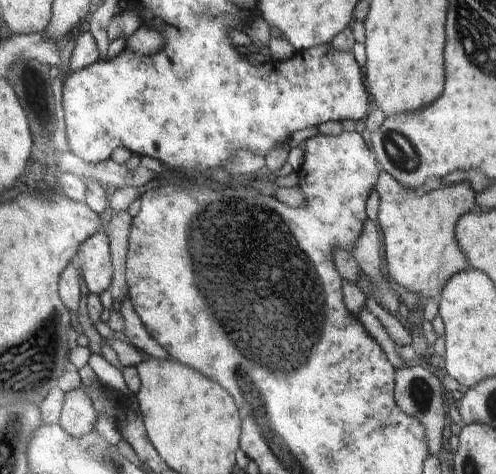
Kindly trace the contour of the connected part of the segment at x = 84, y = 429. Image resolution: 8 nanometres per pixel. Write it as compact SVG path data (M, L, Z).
M80 386L66 394L60 426L73 438L83 438L95 430L97 410L91 396Z

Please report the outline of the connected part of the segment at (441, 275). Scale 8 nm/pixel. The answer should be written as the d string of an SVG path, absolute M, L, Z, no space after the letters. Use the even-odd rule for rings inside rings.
M381 171L376 180L374 190L379 195L379 206L375 222L381 228L383 256L385 256L385 262L387 263L389 278L395 280L405 290L414 292L418 298L434 298L437 300L439 292L441 292L441 288L443 288L443 284L447 282L449 276L453 276L455 272L461 272L461 270L471 269L465 254L459 250L459 246L457 246L457 242L453 238L457 220L467 212L479 211L478 207L475 206L475 193L471 190L469 182L463 180L458 184L441 185L437 190L430 190L421 194L421 196L417 196L415 190L403 188L397 180Z

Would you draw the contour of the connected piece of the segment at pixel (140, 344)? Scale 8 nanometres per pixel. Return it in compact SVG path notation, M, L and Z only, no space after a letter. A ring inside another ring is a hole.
M127 294L127 298L121 302L121 316L124 320L124 334L129 338L132 346L138 347L139 351L146 353L153 358L167 359L170 355L167 350L154 340L142 319L137 314L131 296Z

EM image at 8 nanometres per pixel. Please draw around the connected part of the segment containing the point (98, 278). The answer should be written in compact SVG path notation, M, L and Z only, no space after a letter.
M99 230L81 244L72 261L83 276L90 293L110 291L114 282L114 264L108 232Z

